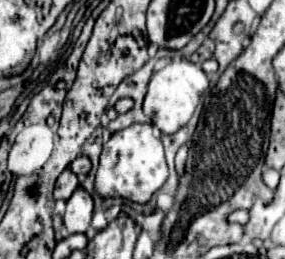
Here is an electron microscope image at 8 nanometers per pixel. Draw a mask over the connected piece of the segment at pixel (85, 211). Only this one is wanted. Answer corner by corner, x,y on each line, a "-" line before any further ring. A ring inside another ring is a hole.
77,188
67,200
67,210
63,214
63,224
69,234
87,232
93,216
93,198
85,192
85,188

